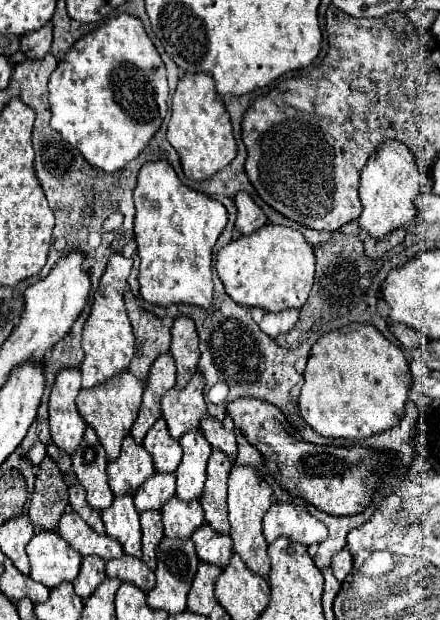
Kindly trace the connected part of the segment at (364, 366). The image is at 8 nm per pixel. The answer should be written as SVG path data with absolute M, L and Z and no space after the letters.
M359 322L333 330L325 334L321 340L317 340L311 348L303 376L305 384L299 396L299 410L303 420L321 436L347 440L363 440L387 428L393 428L395 422L399 422L405 414L407 392L413 384L405 352L393 342L389 342L375 326Z

